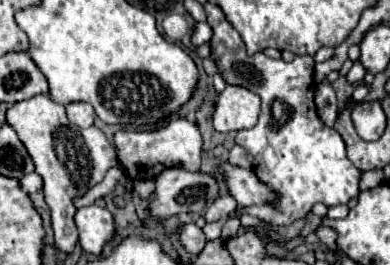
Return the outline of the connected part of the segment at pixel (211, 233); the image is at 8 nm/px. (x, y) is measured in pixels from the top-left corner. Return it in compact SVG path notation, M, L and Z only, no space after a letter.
M222 218L222 220L218 220L218 222L212 222L212 224L206 224L206 226L204 226L204 236L206 236L206 240L218 240L224 222L226 222L226 218Z

